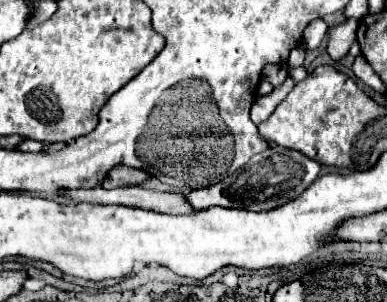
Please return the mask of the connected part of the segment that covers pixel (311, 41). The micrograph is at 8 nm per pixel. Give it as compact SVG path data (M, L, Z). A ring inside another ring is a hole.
M322 18L312 20L312 22L306 26L306 30L304 30L302 46L304 46L304 48L308 48L308 50L318 48L318 46L320 46L320 42L322 42L322 38L326 36L326 30L328 30L328 26L326 26L326 22L324 22Z

